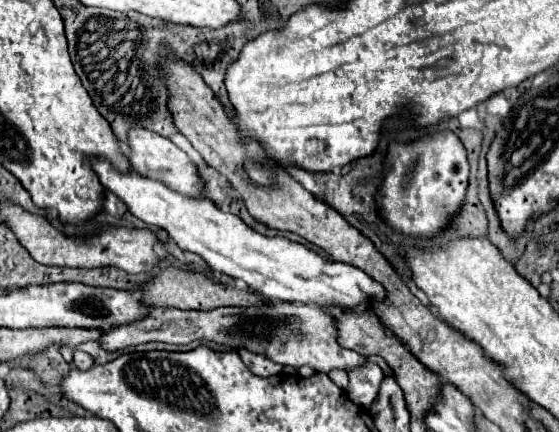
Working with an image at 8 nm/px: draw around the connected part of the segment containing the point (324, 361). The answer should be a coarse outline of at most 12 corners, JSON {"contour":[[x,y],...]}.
{"contour":[[319,305],[165,309],[111,327],[107,351],[197,339],[319,373],[367,363]]}

